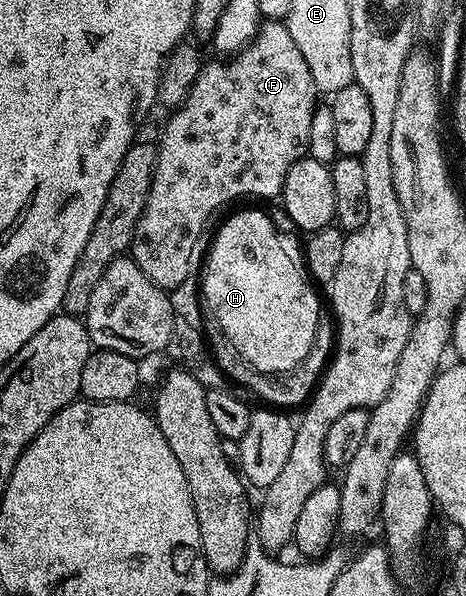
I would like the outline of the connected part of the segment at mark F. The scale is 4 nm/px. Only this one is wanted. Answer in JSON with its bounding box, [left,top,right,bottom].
[130,20,317,290]

